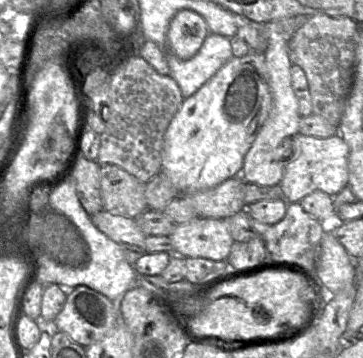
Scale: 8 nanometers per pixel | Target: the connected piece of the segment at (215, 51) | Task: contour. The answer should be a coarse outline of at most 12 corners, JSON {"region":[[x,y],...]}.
{"region":[[209,32],[188,60],[164,55],[184,99],[233,57],[230,39]]}

